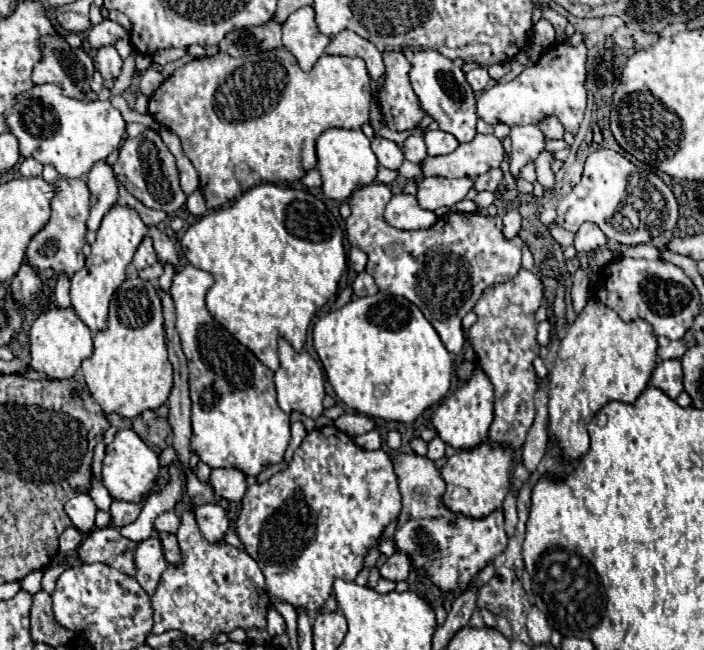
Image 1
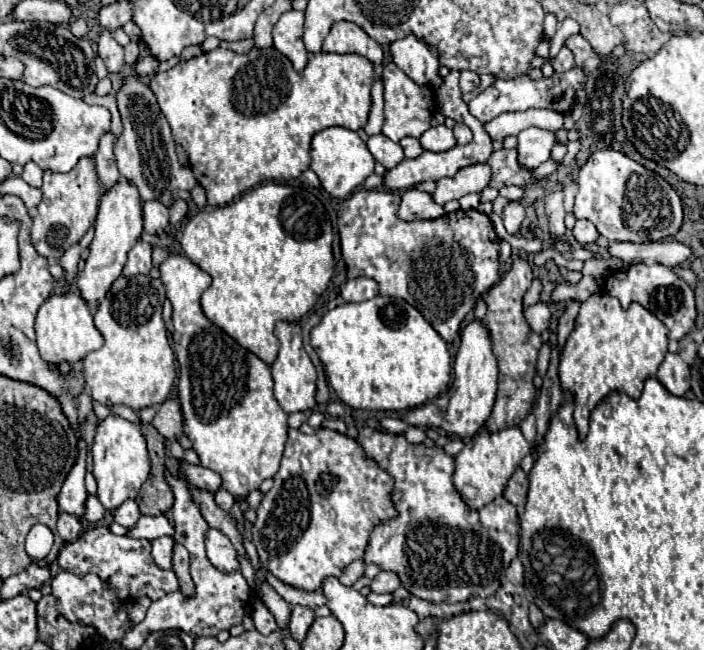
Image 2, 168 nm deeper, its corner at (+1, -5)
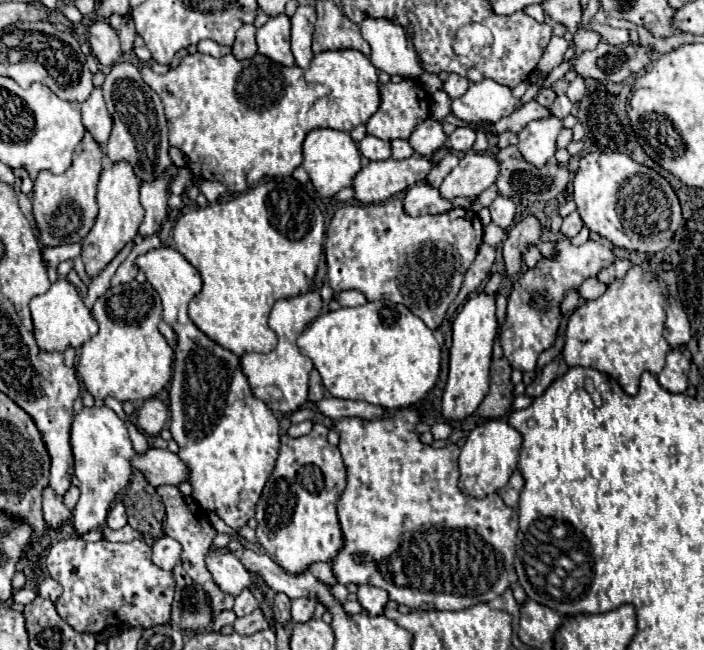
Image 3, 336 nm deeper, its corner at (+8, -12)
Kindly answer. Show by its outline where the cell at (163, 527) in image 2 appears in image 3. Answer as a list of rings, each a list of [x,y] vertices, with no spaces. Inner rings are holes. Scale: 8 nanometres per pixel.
[[[126,524],[124,528],[120,528],[120,530],[112,530],[112,528],[104,526],[104,528],[102,528],[102,536],[104,536],[108,542],[130,542],[130,540],[134,540],[134,538],[140,538],[140,534],[138,534],[134,528],[130,528],[128,524]]]

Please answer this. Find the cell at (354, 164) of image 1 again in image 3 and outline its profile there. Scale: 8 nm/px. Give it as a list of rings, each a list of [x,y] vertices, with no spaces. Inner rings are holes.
[[[316,128],[308,132],[304,140],[304,162],[302,168],[308,172],[314,188],[320,196],[334,196],[340,188],[346,188],[352,184],[352,176],[362,168],[360,164],[360,152],[350,138],[348,132],[332,130],[332,128]]]

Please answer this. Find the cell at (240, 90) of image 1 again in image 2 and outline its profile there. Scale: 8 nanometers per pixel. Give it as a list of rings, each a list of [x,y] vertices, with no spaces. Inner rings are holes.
[[[217,47],[211,53],[201,53],[185,63],[177,63],[165,73],[155,73],[149,81],[159,109],[171,125],[175,143],[185,147],[191,171],[207,191],[209,207],[223,207],[267,181],[297,179],[311,165],[311,139],[317,131],[333,125],[357,131],[367,123],[371,85],[373,65],[361,55],[315,53],[299,73],[291,67],[291,61],[275,49],[261,51],[257,47],[245,55]]]

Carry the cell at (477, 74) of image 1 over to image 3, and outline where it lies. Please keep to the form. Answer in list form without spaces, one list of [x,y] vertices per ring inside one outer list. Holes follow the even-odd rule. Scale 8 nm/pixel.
[[[448,74],[448,80],[444,82],[442,90],[444,90],[450,98],[456,98],[456,96],[462,96],[462,94],[468,90],[468,86],[470,86],[468,78],[458,76],[458,74]]]

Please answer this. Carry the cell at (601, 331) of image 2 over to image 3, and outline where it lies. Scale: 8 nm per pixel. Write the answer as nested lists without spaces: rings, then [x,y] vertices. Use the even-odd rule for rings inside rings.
[[[632,266],[628,274],[614,280],[600,298],[584,302],[570,316],[562,350],[566,364],[592,366],[616,378],[628,394],[636,394],[642,372],[650,370],[652,374],[658,374],[664,368],[666,352],[670,348],[664,340],[666,308],[668,300],[658,278],[642,266]]]

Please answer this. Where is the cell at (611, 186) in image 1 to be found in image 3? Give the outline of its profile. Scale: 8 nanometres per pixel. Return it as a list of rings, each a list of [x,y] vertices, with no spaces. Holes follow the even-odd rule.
[[[588,152],[580,158],[580,168],[574,176],[574,202],[590,232],[626,250],[660,252],[668,248],[676,228],[682,224],[680,200],[670,182],[620,152]]]

